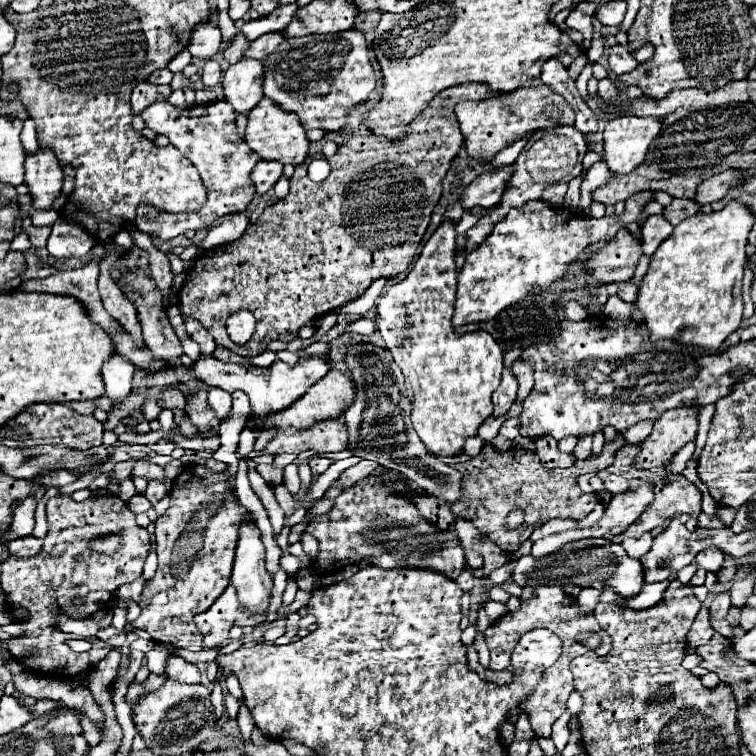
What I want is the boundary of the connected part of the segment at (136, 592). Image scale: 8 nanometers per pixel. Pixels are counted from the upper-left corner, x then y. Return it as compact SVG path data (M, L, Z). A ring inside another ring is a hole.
M141 576L134 580L132 583L125 584L121 586L116 594L121 600L127 600L131 599L137 603L140 601L141 593L143 591L144 585L146 584L146 581Z

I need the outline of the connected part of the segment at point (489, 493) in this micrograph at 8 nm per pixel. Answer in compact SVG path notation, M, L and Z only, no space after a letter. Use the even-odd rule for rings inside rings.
M621 435L605 443L601 455L591 455L583 461L577 459L565 469L545 469L539 459L537 463L533 463L533 459L525 459L525 463L513 463L513 455L509 455L509 451L497 451L491 443L485 443L477 457L457 465L457 471L465 475L465 483L461 483L461 503L465 503L465 511L473 511L471 523L485 531L491 541L511 555L541 523L554 518L580 520L593 511L593 507L599 503L599 495L581 491L577 477L605 469L606 461L611 461L609 455L614 455L618 450L618 443L625 445ZM513 507L521 507L525 511L523 525L517 529L503 529L503 513L511 511Z

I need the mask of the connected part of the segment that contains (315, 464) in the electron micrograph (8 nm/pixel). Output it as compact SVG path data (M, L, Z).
M315 457L315 459L311 459L309 467L311 467L313 475L321 475L325 469L329 469L331 463L333 463L333 459L329 459L329 457Z

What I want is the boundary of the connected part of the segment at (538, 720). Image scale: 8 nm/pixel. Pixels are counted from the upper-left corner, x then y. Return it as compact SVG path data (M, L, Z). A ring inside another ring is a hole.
M563 655L553 667L543 673L537 689L521 703L521 709L529 713L531 727L537 737L551 737L553 721L565 711L567 697L573 691L573 675L569 671L571 657Z

